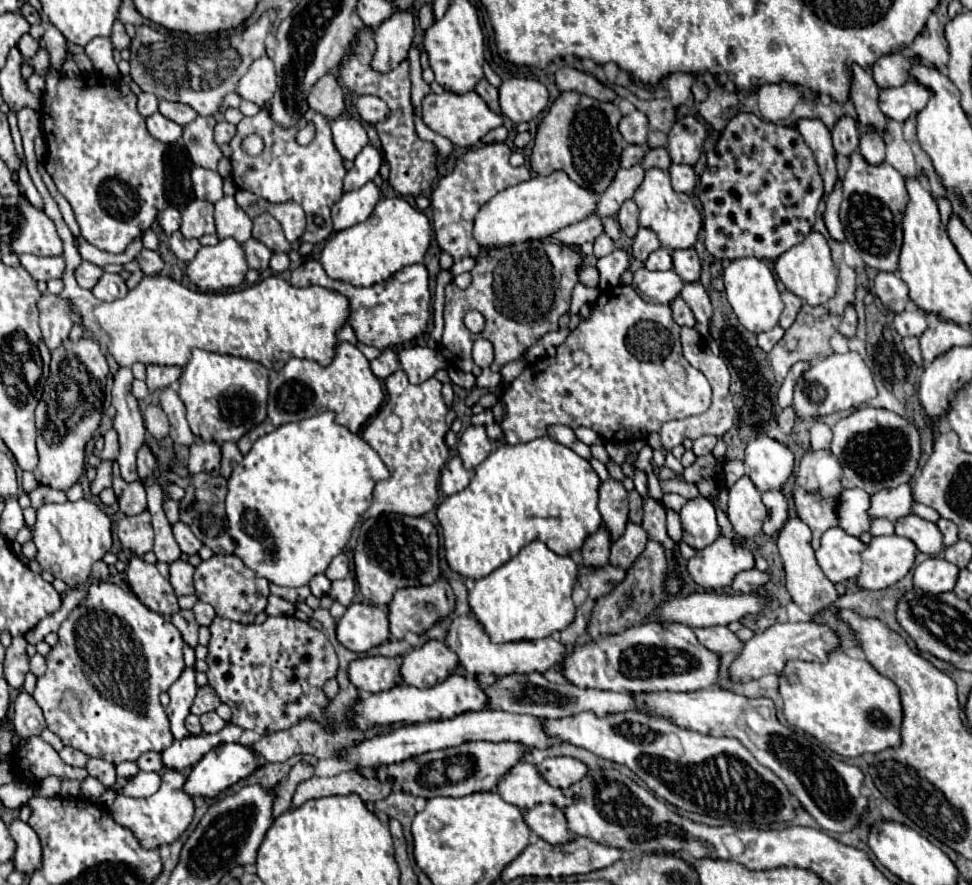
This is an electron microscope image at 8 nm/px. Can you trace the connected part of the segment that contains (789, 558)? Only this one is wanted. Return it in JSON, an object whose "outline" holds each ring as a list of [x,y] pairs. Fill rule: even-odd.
{"outline":[[[789,518],[777,536],[777,546],[779,546],[779,554],[783,558],[783,568],[787,572],[787,590],[791,594],[793,602],[809,616],[815,616],[821,610],[825,610],[827,606],[831,606],[837,600],[837,590],[827,580],[827,576],[821,572],[821,568],[813,556],[809,526],[801,518]]]}

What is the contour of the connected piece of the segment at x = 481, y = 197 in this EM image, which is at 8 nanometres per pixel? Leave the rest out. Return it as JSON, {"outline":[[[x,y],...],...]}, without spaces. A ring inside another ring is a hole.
{"outline":[[[487,144],[481,148],[473,148],[473,150],[465,152],[457,160],[451,174],[441,178],[439,184],[435,186],[435,190],[431,194],[435,238],[437,238],[437,244],[441,246],[441,250],[445,250],[453,256],[453,262],[461,262],[461,258],[465,258],[465,256],[473,256],[473,258],[479,256],[481,248],[477,246],[477,242],[471,234],[473,218],[475,218],[477,210],[485,202],[489,202],[497,192],[531,178],[529,170],[525,166],[513,168],[509,164],[509,154],[511,154],[511,148],[507,148],[505,144]]]}

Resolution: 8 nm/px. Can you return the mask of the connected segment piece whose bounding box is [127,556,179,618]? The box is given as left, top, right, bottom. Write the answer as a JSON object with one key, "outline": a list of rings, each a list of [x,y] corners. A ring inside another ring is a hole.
{"outline":[[[133,556],[127,566],[127,580],[135,596],[153,612],[163,618],[171,618],[179,610],[177,596],[167,578],[163,578],[155,564],[147,564],[143,558]]]}

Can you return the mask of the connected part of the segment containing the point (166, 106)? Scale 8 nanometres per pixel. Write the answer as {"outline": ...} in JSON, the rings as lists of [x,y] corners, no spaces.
{"outline":[[[167,100],[159,102],[159,112],[165,118],[177,122],[179,126],[185,126],[185,124],[189,124],[189,122],[193,122],[197,118],[197,112],[191,106],[179,104],[179,102],[167,102]]]}

